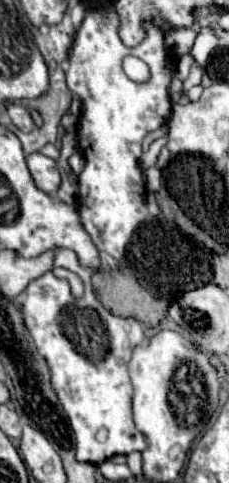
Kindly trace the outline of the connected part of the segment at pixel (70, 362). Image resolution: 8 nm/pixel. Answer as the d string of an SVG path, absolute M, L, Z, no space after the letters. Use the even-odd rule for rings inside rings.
M59 248L55 266L79 274L85 284L81 298L71 294L69 282L45 272L33 280L23 294L23 320L37 344L39 354L47 360L53 388L69 416L77 442L77 460L101 464L115 454L143 452L145 436L135 428L131 412L131 378L127 362L137 344L143 344L143 324L135 318L123 318L107 312L91 288L91 268L83 268L75 252Z

